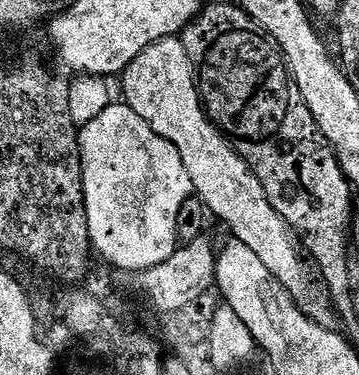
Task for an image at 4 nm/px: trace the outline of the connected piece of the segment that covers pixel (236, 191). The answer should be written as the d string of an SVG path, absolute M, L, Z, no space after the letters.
M167 36L165 40L154 42L142 50L142 54L138 54L138 58L134 58L122 74L123 80L123 103L147 122L154 134L166 138L166 142L173 144L178 154L182 154L182 166L186 166L186 174L190 174L193 193L199 196L209 213L215 219L217 216L238 242L250 246L250 250L258 254L266 270L282 282L290 298L294 298L297 306L311 320L332 328L338 317L337 309L327 287L306 259L296 233L274 210L274 206L270 206L270 198L266 198L262 182L258 182L256 173L233 147L229 137L208 119L208 113L200 103L196 69L186 54L183 39Z

